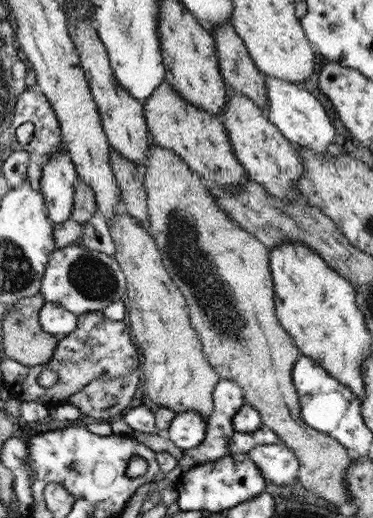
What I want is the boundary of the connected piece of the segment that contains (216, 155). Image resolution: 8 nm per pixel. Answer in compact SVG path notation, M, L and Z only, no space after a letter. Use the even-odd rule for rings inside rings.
M166 80L156 88L143 104L152 142L174 151L207 185L238 188L248 182L249 175L234 155L222 118L196 108L184 100Z

